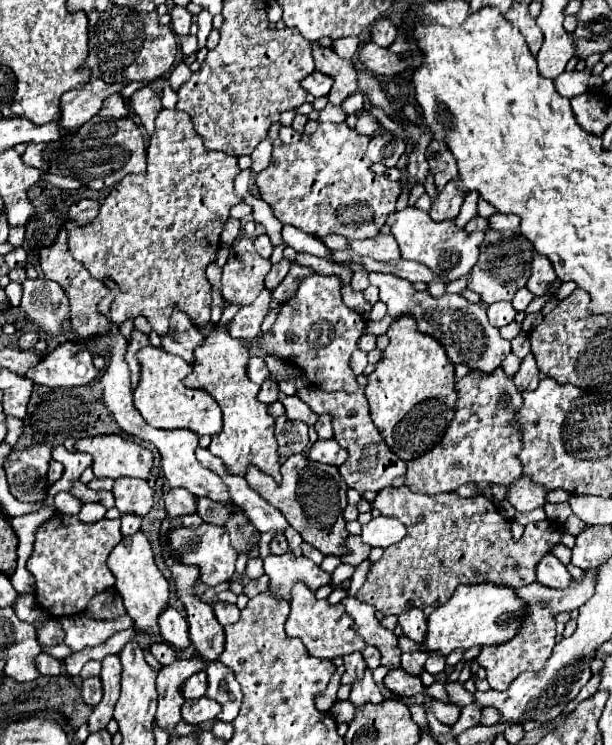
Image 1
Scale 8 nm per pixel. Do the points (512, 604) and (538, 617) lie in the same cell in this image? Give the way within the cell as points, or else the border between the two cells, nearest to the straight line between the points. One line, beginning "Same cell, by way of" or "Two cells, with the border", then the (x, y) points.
Two cells, with the border (481, 647), (504, 644), (518, 634), (522, 621), (524, 621), (528, 614), (528, 605), (517, 594), (516, 589)

